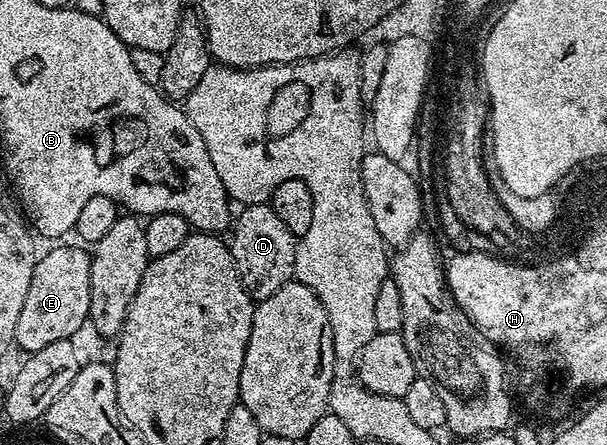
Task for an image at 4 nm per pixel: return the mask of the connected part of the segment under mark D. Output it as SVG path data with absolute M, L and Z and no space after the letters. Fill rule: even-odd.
M271 203L250 204L239 211L230 228L232 261L242 286L253 301L259 302L270 298L274 290L282 290L282 286L295 277L298 240L290 230L286 230L282 218L274 214Z

